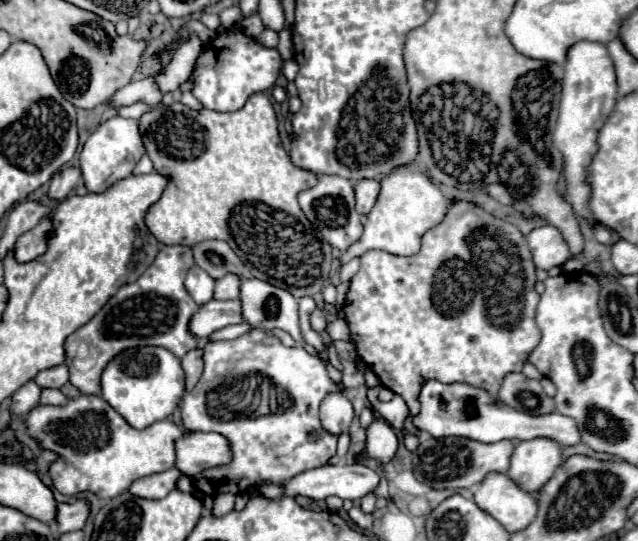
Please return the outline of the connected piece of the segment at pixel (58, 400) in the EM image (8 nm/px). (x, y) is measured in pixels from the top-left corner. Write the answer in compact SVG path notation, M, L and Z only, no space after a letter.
M44 388L40 394L40 404L44 404L44 406L64 406L66 402L68 402L68 398L60 390Z

